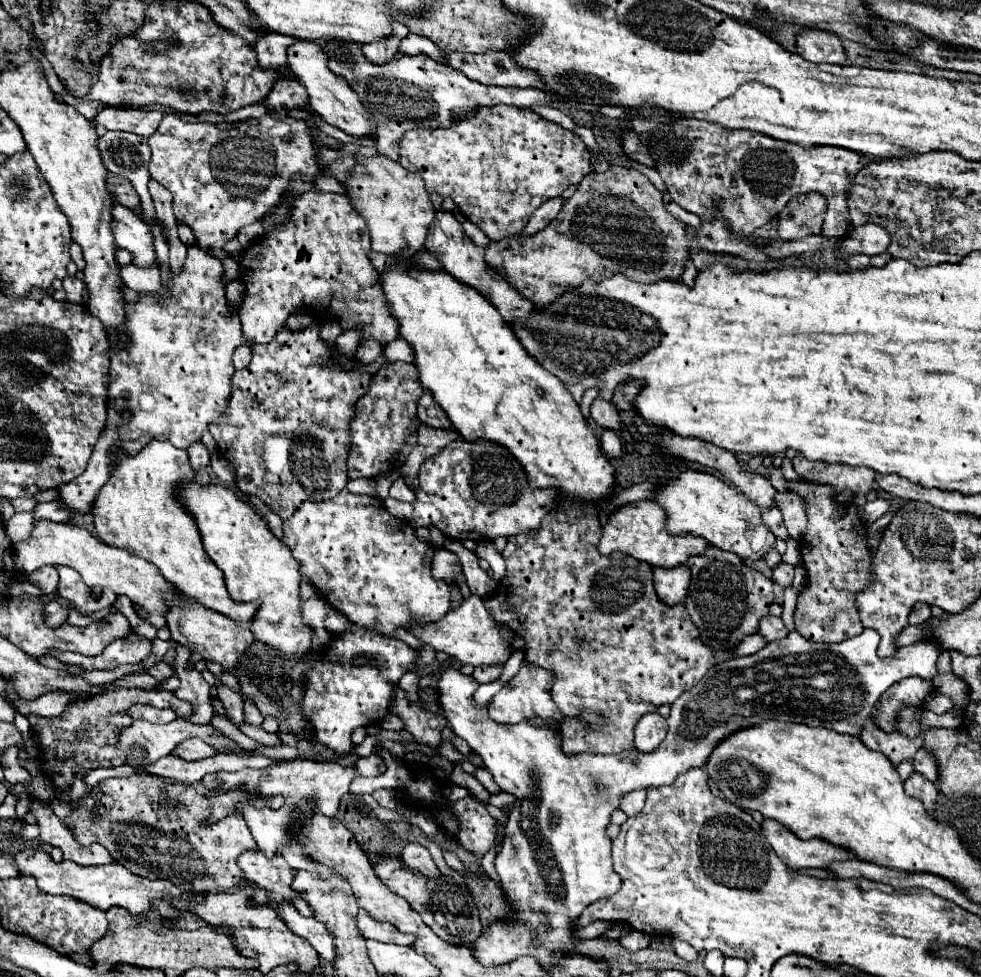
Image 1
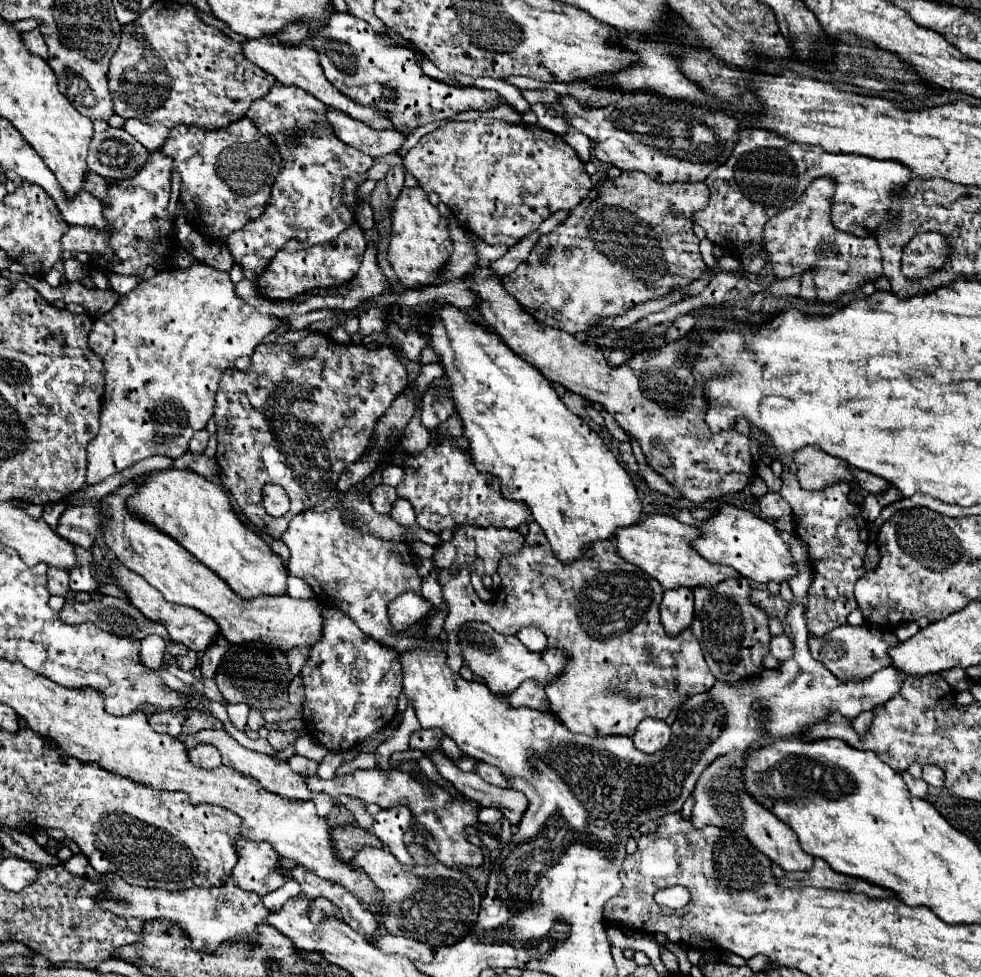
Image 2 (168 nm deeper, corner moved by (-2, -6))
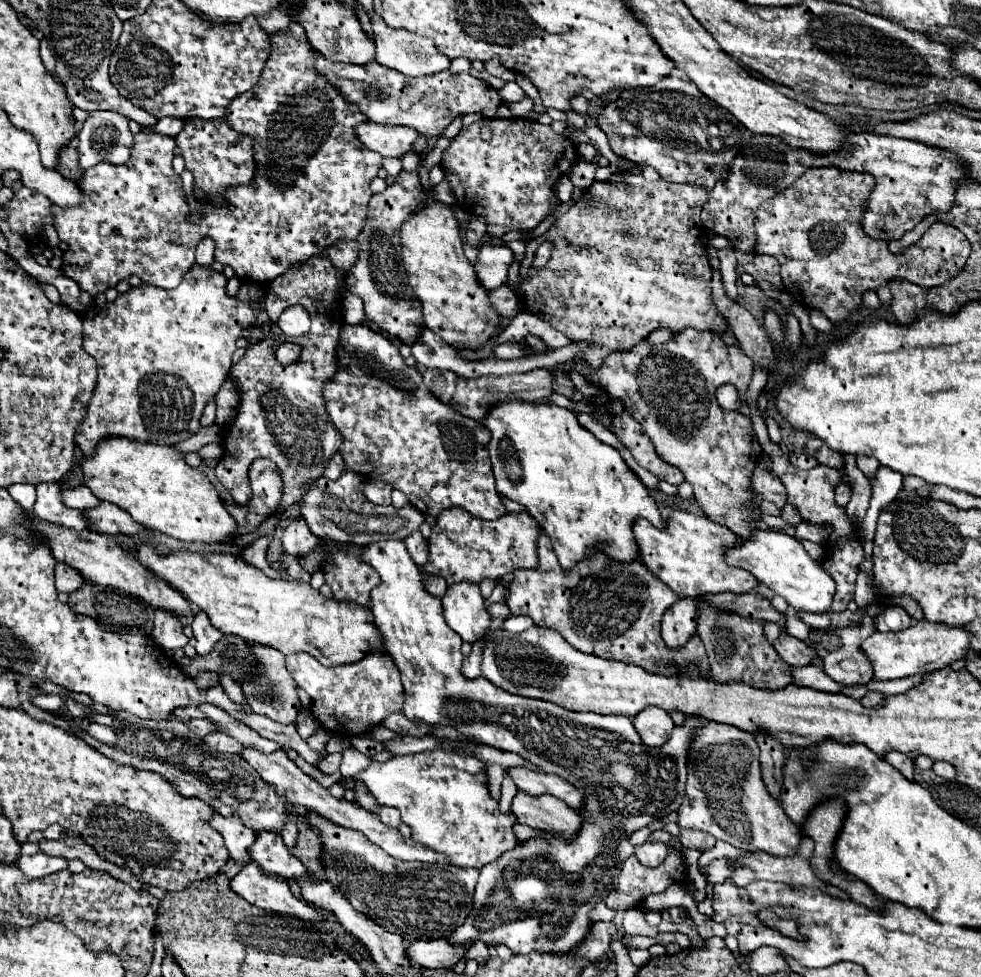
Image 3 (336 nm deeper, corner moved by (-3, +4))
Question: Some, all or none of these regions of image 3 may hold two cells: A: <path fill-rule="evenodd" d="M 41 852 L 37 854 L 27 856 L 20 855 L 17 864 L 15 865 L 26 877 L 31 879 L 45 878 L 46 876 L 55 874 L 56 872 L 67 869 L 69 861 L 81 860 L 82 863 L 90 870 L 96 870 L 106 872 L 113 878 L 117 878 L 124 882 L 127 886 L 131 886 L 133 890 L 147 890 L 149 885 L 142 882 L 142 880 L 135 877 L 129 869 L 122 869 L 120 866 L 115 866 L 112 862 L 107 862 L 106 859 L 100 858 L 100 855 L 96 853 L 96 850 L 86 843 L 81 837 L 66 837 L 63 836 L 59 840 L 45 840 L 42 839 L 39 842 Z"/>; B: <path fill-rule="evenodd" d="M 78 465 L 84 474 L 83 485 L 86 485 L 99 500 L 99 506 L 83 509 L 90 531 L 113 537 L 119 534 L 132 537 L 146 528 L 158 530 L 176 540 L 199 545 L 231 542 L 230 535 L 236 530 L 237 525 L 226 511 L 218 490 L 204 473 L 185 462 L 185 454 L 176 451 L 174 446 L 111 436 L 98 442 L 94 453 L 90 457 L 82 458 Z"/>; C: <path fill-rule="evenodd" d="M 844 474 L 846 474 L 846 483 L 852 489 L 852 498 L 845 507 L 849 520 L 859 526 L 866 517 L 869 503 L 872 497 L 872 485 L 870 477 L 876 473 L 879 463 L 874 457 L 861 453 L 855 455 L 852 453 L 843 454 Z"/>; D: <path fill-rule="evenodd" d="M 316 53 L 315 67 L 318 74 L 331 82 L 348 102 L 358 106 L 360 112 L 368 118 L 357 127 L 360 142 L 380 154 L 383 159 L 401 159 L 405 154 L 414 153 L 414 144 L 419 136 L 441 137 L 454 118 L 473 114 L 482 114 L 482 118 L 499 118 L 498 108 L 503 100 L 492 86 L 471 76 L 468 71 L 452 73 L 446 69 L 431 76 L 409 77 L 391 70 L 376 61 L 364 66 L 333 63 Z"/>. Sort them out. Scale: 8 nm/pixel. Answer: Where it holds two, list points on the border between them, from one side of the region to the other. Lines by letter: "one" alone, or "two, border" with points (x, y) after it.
A: two, border (41, 852), (61, 856), (68, 861)
B: two, border (99, 501), (110, 501), (116, 504), (145, 527)
C: two, border (857, 455), (855, 465), (869, 479)
D: two, border (368, 121), (409, 126), (419, 135)

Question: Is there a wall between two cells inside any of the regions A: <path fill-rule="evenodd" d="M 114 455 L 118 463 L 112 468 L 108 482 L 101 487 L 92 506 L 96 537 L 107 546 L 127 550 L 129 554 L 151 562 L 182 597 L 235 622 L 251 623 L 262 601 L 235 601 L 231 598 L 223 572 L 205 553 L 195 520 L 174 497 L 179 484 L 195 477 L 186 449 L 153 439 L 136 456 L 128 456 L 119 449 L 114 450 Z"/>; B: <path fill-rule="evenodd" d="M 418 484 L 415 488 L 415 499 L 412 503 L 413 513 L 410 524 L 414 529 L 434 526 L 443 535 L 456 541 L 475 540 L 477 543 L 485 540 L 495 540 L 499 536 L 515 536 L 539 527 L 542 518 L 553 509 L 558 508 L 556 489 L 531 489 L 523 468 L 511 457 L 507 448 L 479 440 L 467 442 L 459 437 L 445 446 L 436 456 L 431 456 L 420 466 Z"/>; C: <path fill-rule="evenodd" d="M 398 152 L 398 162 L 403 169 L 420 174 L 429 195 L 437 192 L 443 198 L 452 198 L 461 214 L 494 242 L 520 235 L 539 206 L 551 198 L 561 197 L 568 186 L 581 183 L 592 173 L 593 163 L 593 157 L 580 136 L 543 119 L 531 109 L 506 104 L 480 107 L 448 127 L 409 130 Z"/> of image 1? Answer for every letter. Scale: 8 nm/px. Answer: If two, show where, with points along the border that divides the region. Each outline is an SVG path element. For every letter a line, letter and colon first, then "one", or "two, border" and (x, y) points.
A: one
B: one
C: one

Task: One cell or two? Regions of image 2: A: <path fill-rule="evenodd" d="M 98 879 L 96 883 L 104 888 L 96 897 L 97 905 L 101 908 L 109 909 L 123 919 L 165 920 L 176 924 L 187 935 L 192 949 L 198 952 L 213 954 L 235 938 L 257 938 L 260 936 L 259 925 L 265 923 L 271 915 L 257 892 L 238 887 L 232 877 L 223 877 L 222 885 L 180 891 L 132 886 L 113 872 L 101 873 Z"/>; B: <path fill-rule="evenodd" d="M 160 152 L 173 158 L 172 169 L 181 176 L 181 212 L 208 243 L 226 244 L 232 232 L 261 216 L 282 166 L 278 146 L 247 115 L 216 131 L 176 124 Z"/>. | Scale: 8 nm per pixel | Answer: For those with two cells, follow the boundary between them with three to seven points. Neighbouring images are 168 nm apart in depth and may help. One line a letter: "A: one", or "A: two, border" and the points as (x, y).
A: one
B: one

